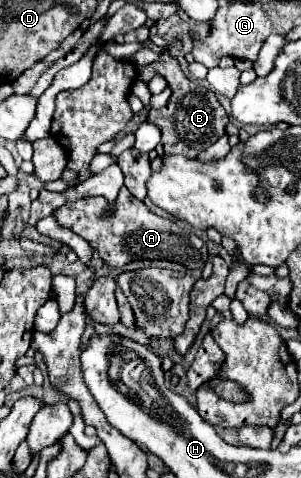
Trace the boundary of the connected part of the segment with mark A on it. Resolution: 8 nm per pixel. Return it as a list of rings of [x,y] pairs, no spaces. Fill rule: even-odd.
[[[126,187],[120,189],[116,199],[116,211],[106,215],[108,201],[102,196],[86,197],[78,201],[68,201],[54,211],[60,225],[70,227],[74,233],[84,237],[92,247],[98,249],[104,265],[122,267],[138,259],[168,259],[186,265],[188,269],[202,269],[208,261],[206,241],[194,233],[180,229],[170,219],[154,215],[140,199],[136,199]]]

